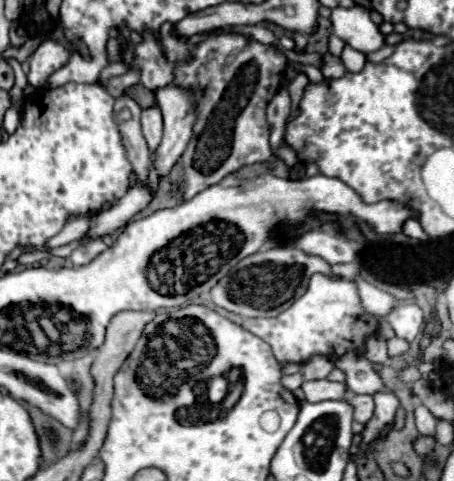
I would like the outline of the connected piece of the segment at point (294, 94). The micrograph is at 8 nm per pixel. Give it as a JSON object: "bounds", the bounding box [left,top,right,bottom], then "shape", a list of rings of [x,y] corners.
{"bounds":[286,73,308,117],"shape":[[[300,73],[296,79],[286,81],[286,89],[288,89],[290,99],[292,99],[292,115],[290,115],[290,117],[296,115],[296,105],[298,105],[298,101],[300,101],[300,97],[302,97],[302,89],[304,89],[304,85],[308,85],[308,77],[302,75],[302,73]]]}

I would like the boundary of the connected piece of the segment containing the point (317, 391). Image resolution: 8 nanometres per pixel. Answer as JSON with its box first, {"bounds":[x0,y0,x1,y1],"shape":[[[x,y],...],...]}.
{"bounds":[302,379,344,403],"shape":[[[328,379],[304,381],[302,391],[304,391],[306,401],[310,403],[318,403],[326,399],[344,399],[344,383],[334,383]]]}

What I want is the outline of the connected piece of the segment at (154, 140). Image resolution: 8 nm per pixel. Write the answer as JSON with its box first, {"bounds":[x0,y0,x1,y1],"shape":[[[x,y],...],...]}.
{"bounds":[142,107,162,155],"shape":[[[150,107],[142,111],[142,135],[148,143],[150,153],[154,155],[162,141],[162,117],[160,117],[158,107]]]}

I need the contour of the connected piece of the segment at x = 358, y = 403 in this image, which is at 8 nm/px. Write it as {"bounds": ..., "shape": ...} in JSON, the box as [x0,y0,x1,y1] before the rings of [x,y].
{"bounds":[350,397,374,425],"shape":[[[352,397],[350,401],[354,403],[354,419],[362,425],[368,423],[372,419],[372,413],[374,413],[372,397]]]}

